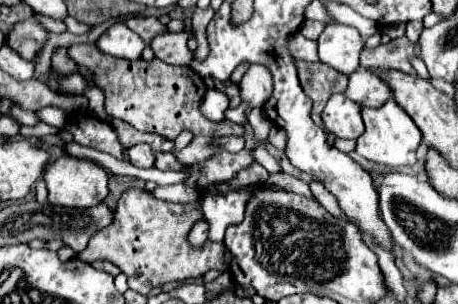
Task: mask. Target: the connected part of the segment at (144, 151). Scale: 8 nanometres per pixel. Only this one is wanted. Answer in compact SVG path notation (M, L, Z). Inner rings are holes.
M135 145L135 147L127 149L127 155L129 155L131 165L135 165L135 167L149 169L155 163L155 153L153 153L153 149L149 145Z

